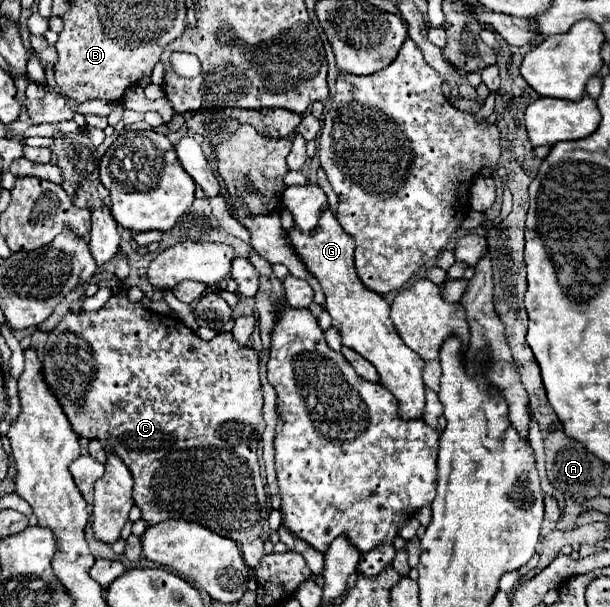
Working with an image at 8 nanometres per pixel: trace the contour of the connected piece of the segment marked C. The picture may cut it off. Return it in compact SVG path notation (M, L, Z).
M125 292L111 296L105 306L97 312L69 312L57 326L55 330L49 332L45 352L43 352L43 378L49 386L51 392L55 392L65 416L69 418L73 432L79 438L89 438L89 440L99 440L103 444L103 450L107 454L117 454L125 466L131 470L135 478L133 486L133 500L143 512L143 520L149 524L159 524L169 518L179 518L187 522L197 522L209 530L213 530L219 536L231 538L241 546L241 552L247 560L247 566L257 568L261 562L263 552L263 540L261 540L261 528L269 518L267 510L267 494L265 494L265 484L259 474L259 464L257 464L257 444L259 438L265 430L263 422L263 390L259 382L259 358L253 348L239 346L233 338L231 332L221 332L217 334L211 342L201 340L195 336L191 328L187 328L179 318L173 316L157 316L151 310L143 308L139 302L133 304L127 300Z

